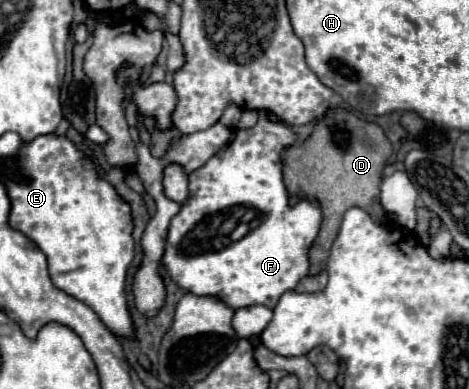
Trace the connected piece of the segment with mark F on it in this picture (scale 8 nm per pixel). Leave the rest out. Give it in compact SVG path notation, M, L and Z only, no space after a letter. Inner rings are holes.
M258 111L258 124L248 130L234 130L230 142L218 150L202 168L188 174L188 200L170 222L168 240L162 264L172 280L196 294L214 296L230 308L246 308L262 304L274 308L280 296L294 290L296 284L308 274L308 250L320 230L320 204L312 200L298 200L290 204L290 194L285 187L280 150L296 142L296 134L280 122L270 122L270 112Z

